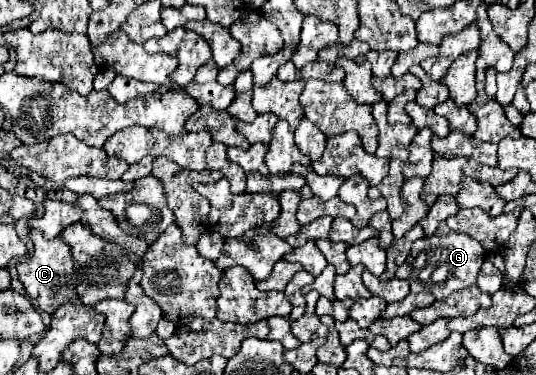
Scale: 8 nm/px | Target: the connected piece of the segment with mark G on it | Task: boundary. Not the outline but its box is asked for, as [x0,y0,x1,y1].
[395,222,485,300]

